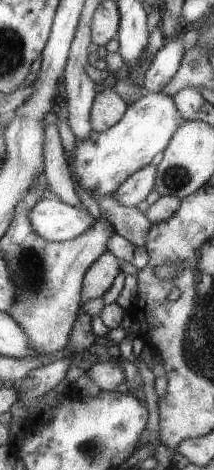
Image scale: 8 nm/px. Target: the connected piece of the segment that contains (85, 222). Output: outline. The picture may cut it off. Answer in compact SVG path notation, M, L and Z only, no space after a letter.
M53 196L42 198L30 212L34 231L48 241L70 241L87 232L96 221L83 207L74 207Z

